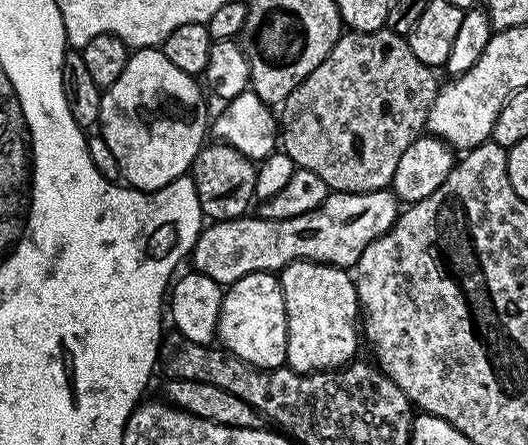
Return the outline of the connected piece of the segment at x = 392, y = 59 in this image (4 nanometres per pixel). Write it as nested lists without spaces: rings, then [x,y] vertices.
[[[388,28],[367,32],[366,34],[342,33],[337,43],[331,48],[329,55],[323,60],[323,64],[319,64],[319,68],[315,68],[315,72],[311,72],[311,76],[307,76],[307,80],[303,80],[303,84],[299,84],[299,88],[295,88],[295,92],[291,92],[291,96],[287,96],[284,102],[280,103],[280,149],[287,156],[291,156],[296,169],[315,172],[315,176],[320,176],[327,183],[330,191],[343,194],[366,194],[367,192],[386,189],[393,181],[395,168],[399,168],[399,160],[403,156],[403,152],[407,152],[408,146],[416,138],[422,137],[425,130],[425,121],[429,115],[429,109],[439,89],[439,81],[437,82],[437,78],[433,74],[436,74],[434,67],[423,64],[423,60],[419,60],[419,56],[415,56],[415,52],[411,52],[408,37],[395,34]]]

